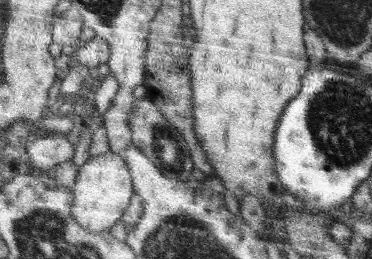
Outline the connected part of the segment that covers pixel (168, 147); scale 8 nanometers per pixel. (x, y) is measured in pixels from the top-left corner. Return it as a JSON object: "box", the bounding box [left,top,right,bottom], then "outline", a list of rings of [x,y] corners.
{"box":[128,96,194,180],"outline":[[[145,96],[144,99],[134,99],[134,110],[128,116],[128,125],[131,127],[132,140],[131,145],[136,146],[140,151],[143,151],[152,163],[158,165],[160,171],[163,172],[169,180],[184,180],[190,175],[190,171],[194,169],[194,163],[190,158],[190,148],[184,141],[183,135],[180,134],[179,128],[171,123],[160,111],[158,100],[153,100]]]}

